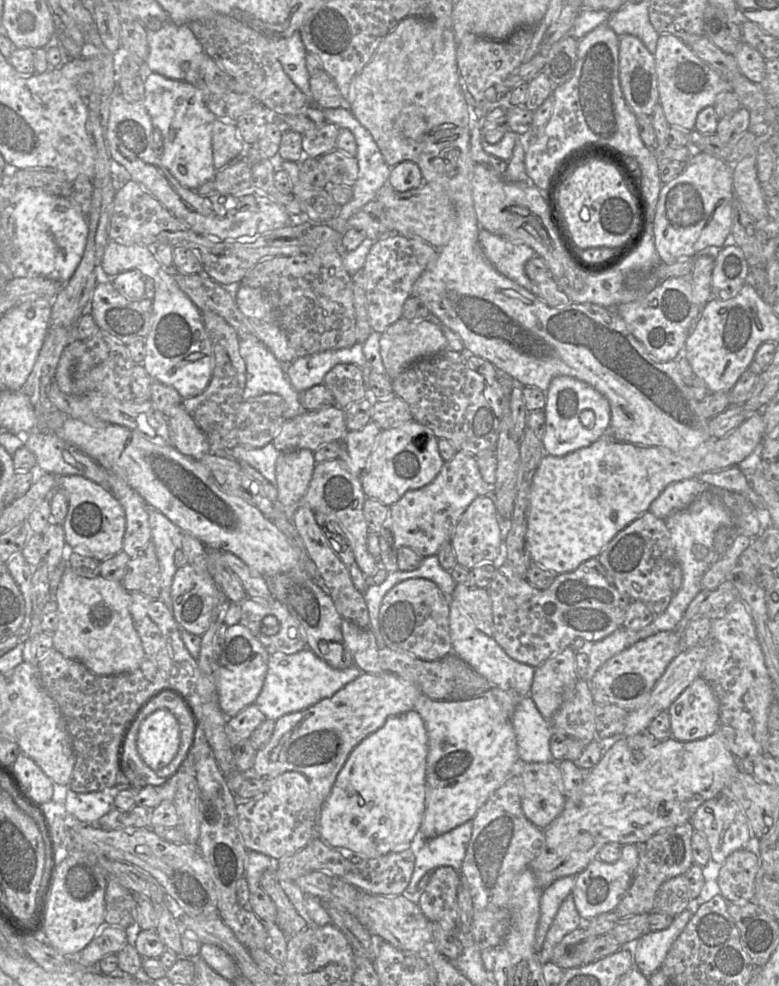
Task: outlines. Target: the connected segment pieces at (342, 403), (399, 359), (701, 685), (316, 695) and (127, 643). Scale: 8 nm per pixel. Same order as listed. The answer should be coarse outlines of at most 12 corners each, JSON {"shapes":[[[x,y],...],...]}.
{"shapes":[[[339,363],[324,376],[334,405],[366,395],[361,368]],[[403,317],[381,333],[386,375],[448,349],[429,319]],[[700,676],[671,704],[671,737],[719,729],[719,701]],[[308,647],[269,657],[254,704],[266,718],[307,709],[361,673]],[[67,567],[53,648],[96,675],[145,652],[121,581]]]}

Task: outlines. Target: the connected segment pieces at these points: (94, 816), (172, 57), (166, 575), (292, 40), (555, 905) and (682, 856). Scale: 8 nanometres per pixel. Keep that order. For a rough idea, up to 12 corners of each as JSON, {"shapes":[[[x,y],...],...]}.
{"shapes":[[[68,788],[66,813],[84,824],[114,806],[117,788],[77,793]],[[188,24],[147,31],[146,71],[196,84],[207,55]],[[149,507],[151,542],[161,573],[159,599],[173,613],[176,550],[184,532]],[[300,31],[272,38],[271,50],[312,101],[307,51]],[[576,876],[555,880],[542,891],[534,950],[542,950],[546,934]],[[691,822],[639,847],[631,884],[614,910],[649,914],[663,883],[694,864]]]}

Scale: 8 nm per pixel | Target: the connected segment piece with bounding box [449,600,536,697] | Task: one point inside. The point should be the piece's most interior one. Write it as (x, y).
(482, 652)

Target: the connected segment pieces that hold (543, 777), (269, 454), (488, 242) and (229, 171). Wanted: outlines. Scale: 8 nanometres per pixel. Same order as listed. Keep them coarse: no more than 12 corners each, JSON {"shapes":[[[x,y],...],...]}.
{"shapes":[[[557,761],[525,763],[522,810],[546,829],[567,800]],[[272,442],[260,448],[237,445],[226,454],[245,461],[276,486],[280,451]],[[480,228],[486,258],[508,279],[531,291],[525,264],[536,252]],[[238,158],[216,171],[215,191],[240,197],[255,190]]]}

